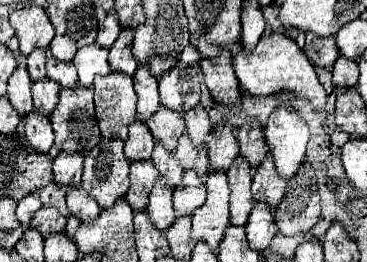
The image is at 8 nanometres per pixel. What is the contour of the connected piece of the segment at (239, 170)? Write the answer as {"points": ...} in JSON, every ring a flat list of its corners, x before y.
{"points":[[241,155,235,157,231,167,227,169,229,185,231,185,231,223,233,225,245,225,249,219,249,213,253,209,253,195,251,195,251,181,253,181,253,169]]}

